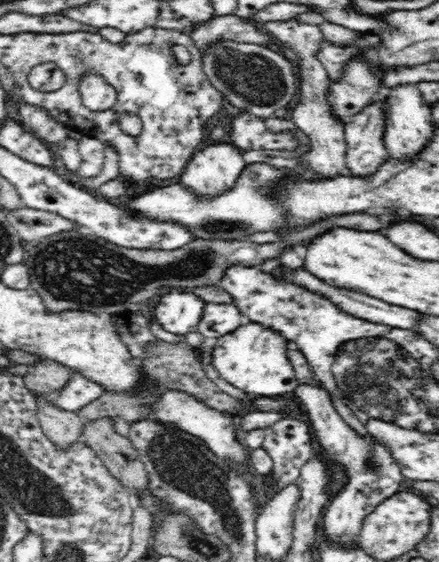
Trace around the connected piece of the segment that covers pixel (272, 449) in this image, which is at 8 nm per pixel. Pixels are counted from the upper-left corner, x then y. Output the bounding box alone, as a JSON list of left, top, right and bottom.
[262,416,313,494]

